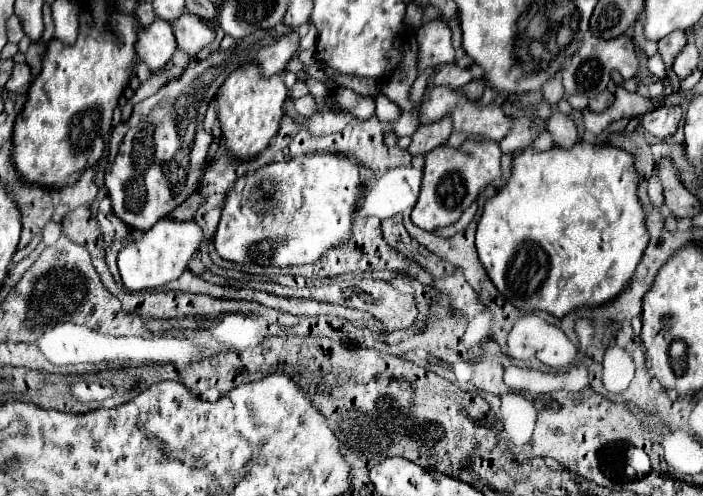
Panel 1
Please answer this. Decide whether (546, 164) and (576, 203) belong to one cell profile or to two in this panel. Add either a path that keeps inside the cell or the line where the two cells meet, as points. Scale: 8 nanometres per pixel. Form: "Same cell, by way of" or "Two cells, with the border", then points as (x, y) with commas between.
Same cell, by way of (564, 182)

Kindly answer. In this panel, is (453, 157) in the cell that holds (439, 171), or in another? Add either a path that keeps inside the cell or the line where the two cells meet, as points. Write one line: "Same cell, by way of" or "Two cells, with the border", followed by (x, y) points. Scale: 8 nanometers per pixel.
Same cell, by way of (446, 164)

